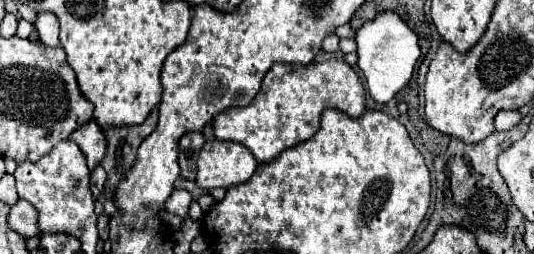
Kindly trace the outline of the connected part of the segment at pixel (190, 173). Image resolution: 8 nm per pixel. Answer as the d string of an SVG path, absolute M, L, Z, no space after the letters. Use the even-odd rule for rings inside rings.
M187 133L181 141L179 141L179 167L181 167L181 175L185 179L195 179L195 161L197 155L203 147L203 135L201 133Z

